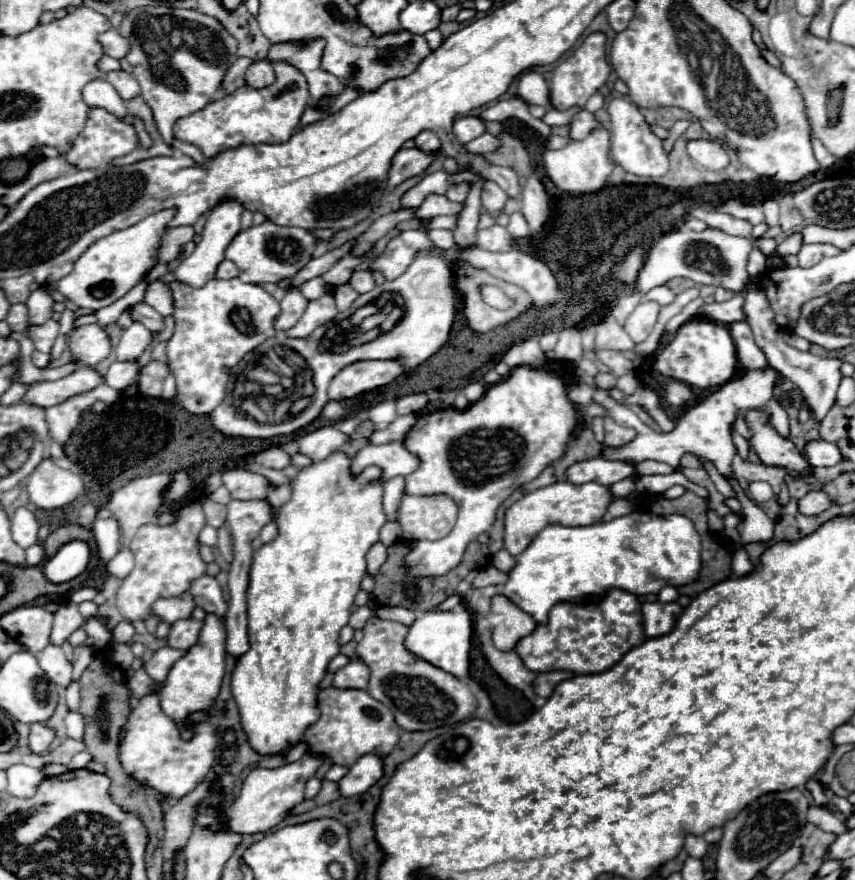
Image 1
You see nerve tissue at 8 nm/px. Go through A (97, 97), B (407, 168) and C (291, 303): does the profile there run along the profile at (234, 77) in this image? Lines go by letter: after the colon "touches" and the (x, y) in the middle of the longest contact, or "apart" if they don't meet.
A: apart
B: apart
C: apart

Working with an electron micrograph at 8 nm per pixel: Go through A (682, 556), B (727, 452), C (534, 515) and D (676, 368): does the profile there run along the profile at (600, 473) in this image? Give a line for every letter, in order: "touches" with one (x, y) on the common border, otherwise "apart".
A: apart
B: touches (615, 460)
C: touches (588, 481)
D: apart

